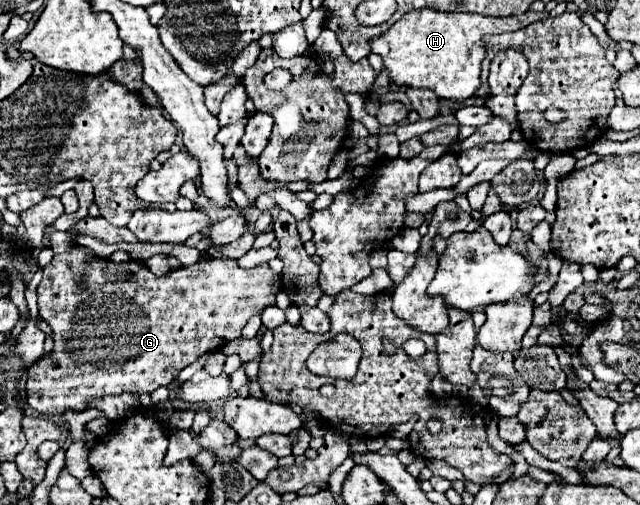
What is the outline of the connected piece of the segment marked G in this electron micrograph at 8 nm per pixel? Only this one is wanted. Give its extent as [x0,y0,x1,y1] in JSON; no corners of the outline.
[27,247,281,415]

